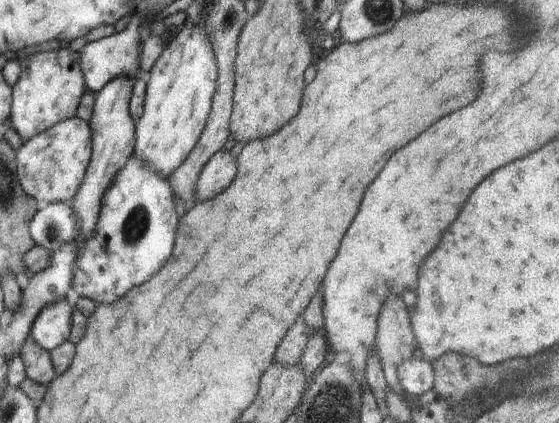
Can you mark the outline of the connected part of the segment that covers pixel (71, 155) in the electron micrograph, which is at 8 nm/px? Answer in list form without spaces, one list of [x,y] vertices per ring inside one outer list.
[[[76,115],[22,142],[16,152],[20,187],[39,204],[60,202],[71,205],[91,162],[92,134],[90,124]]]

